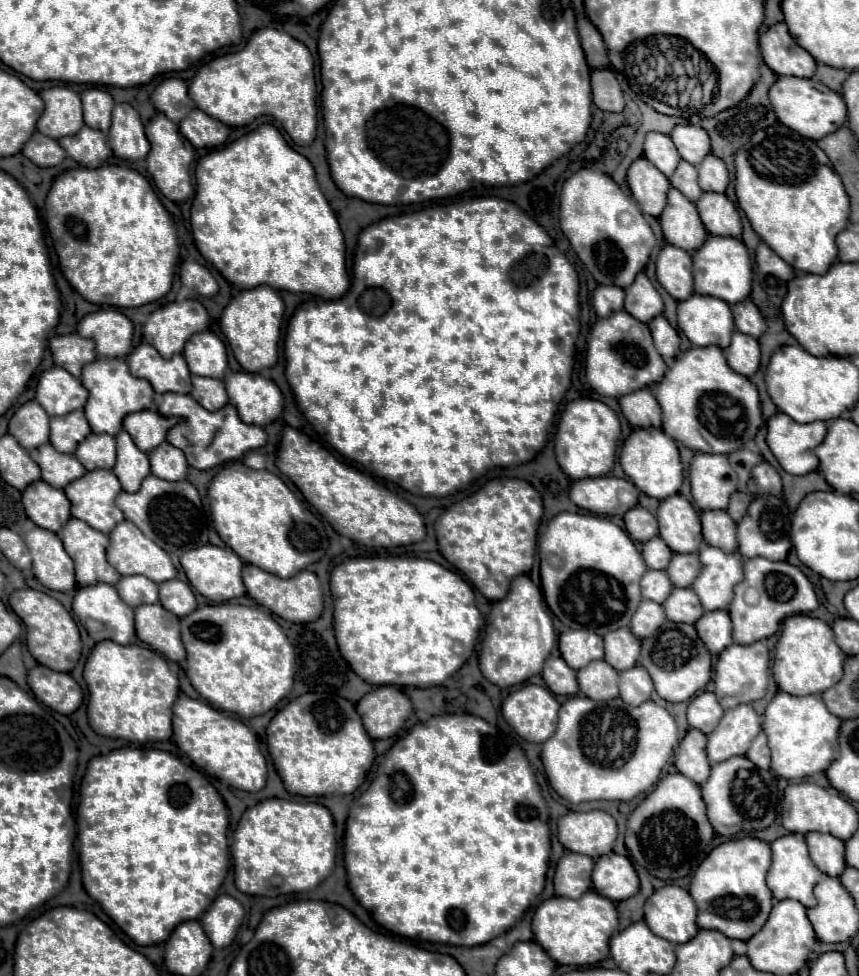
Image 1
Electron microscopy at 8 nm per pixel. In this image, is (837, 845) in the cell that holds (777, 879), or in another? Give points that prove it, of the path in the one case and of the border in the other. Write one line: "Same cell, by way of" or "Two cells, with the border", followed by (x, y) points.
Two cells, with the border (805, 835), (811, 861), (814, 862), (814, 864), (818, 867), (818, 870), (821, 870), (825, 875)

